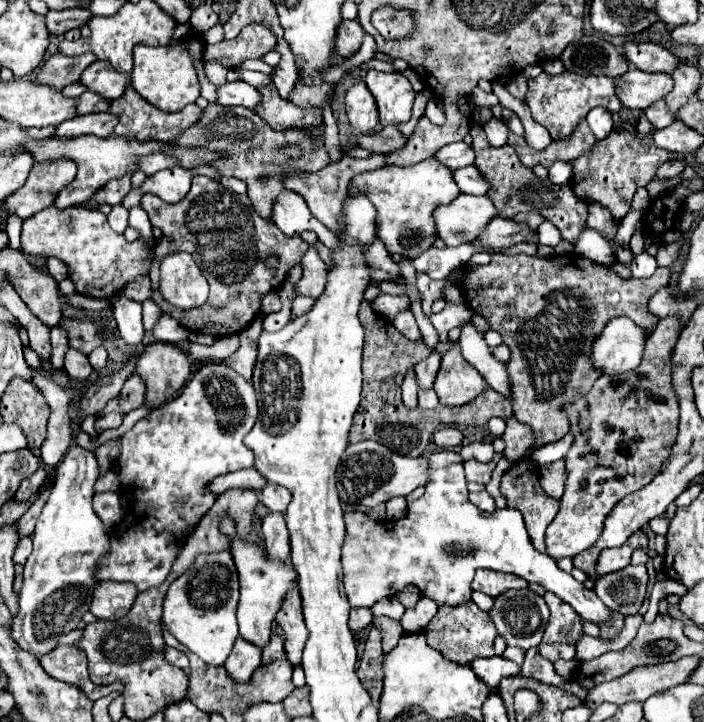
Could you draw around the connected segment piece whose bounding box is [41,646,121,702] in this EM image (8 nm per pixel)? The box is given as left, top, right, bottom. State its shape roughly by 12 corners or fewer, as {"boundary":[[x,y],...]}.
{"boundary":[[57,646],[41,658],[51,678],[79,686],[93,702],[121,684],[93,684],[87,656]]}

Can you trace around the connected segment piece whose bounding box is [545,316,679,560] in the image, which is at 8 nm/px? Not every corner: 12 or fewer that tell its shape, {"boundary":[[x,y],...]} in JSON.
{"boundary":[[675,316],[641,364],[567,404],[573,444],[547,528],[555,560],[593,546],[677,436]]}

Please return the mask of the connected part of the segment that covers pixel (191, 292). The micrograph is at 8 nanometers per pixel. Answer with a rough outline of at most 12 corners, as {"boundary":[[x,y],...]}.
{"boundary":[[187,252],[160,265],[159,291],[177,308],[197,308],[209,284]]}

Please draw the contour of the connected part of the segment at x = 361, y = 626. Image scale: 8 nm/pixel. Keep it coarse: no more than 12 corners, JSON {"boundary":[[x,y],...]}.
{"boundary":[[351,608],[349,628],[365,630],[371,626],[371,608]]}

